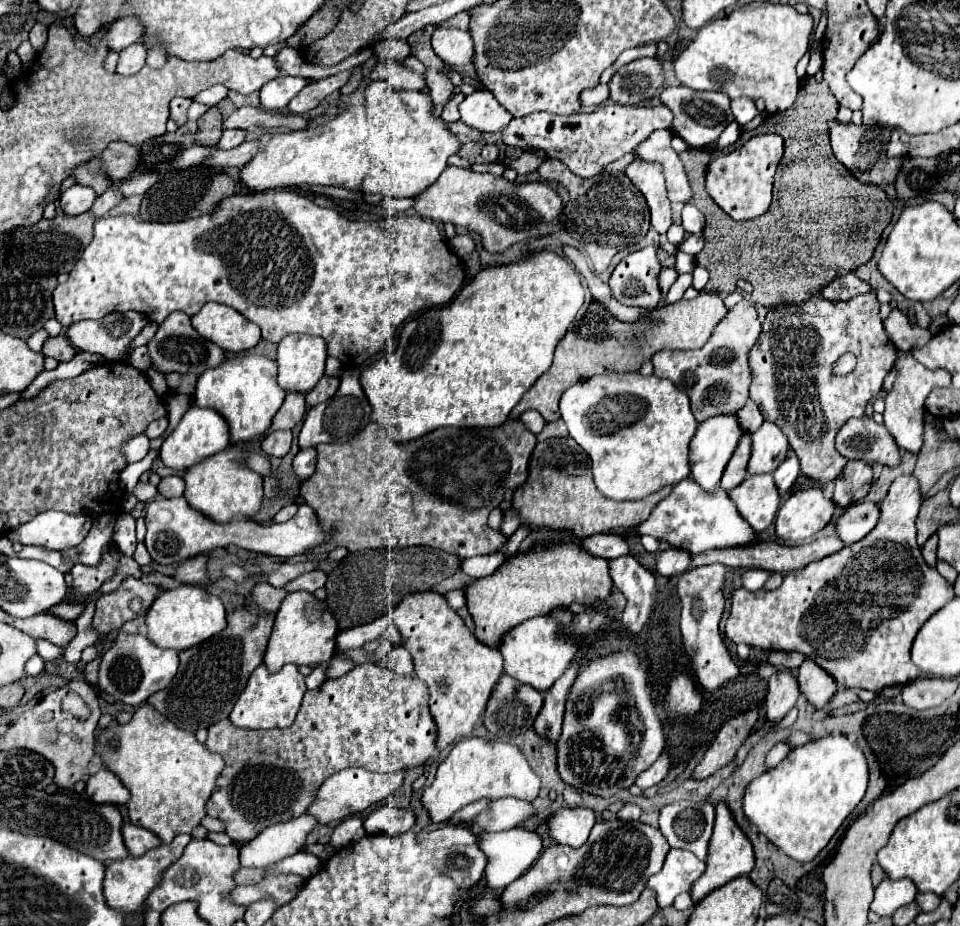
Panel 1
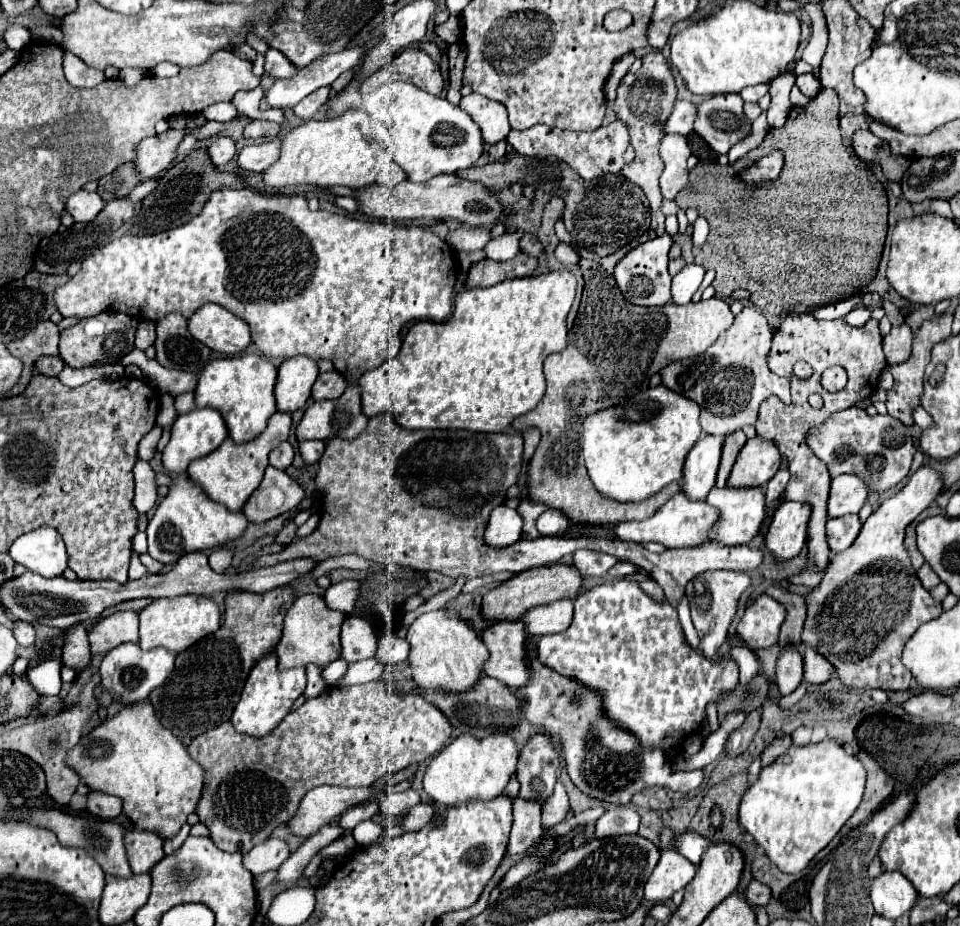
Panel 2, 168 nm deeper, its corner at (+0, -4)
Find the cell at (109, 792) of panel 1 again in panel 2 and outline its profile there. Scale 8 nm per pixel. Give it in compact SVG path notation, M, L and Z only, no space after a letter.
M92 791L88 793L88 811L102 819L114 819L122 813L122 799L102 791Z

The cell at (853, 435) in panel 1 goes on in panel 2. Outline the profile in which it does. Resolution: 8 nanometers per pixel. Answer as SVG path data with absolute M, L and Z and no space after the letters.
M858 407L838 411L826 419L822 427L814 427L810 431L808 445L816 457L828 465L832 477L842 473L858 475L870 491L878 493L888 491L908 475L912 457L916 453L912 429L902 425L898 419L892 419L890 415L870 417L864 409Z

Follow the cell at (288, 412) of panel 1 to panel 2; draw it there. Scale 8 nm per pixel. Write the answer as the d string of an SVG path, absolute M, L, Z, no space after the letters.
M274 413L268 421L268 427L254 439L244 445L234 445L234 441L228 437L218 451L212 451L210 455L196 459L188 467L188 477L192 483L200 485L202 491L216 503L222 503L228 511L242 511L250 495L260 487L264 469L268 465L268 453L278 447L282 441L288 439L292 427L292 415L290 413Z

